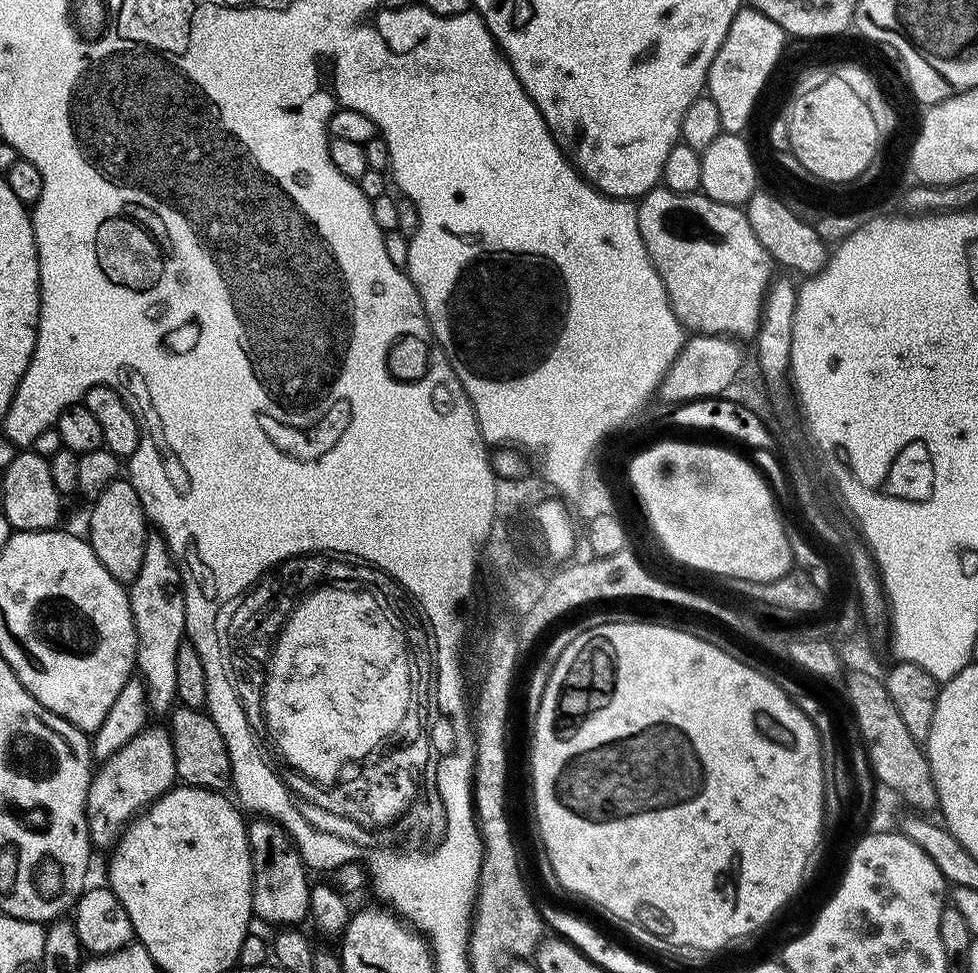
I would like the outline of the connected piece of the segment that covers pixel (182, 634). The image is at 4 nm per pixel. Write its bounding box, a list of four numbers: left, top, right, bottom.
[128,535,186,713]

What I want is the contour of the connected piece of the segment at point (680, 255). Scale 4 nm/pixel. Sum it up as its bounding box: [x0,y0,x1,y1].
[636,186,774,337]

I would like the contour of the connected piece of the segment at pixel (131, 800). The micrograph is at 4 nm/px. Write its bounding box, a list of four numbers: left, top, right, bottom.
[86,726,177,849]

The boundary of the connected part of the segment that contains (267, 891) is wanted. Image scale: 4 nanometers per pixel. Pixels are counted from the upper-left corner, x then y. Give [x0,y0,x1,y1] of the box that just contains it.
[248,818,311,926]

